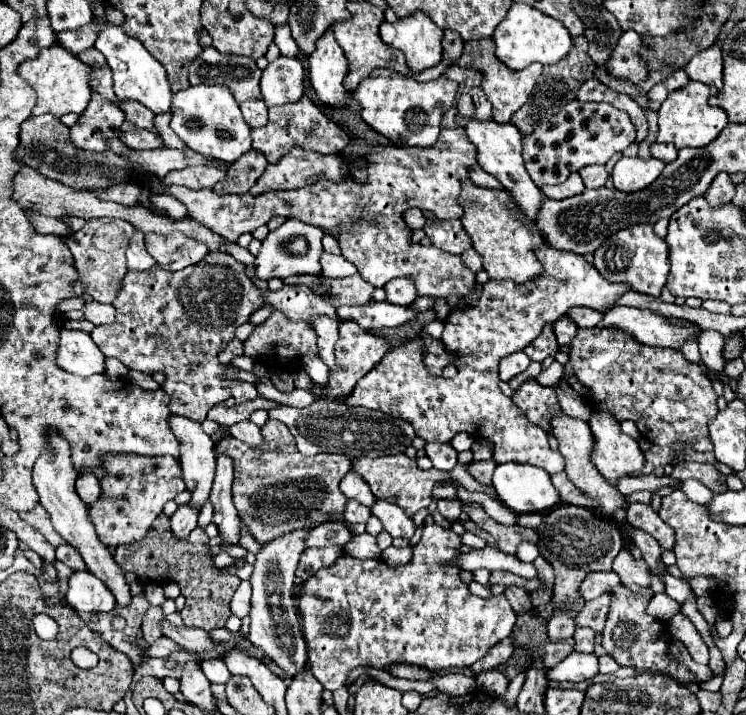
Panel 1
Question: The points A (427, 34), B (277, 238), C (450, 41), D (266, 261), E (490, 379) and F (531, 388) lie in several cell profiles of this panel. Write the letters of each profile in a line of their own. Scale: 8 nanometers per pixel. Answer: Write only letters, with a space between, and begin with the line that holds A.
A
B D
C
E
F

